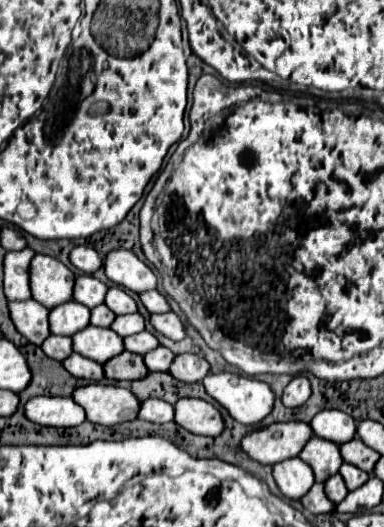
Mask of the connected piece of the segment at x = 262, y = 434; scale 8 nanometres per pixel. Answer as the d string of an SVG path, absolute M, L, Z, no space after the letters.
M277 422L249 432L241 440L241 450L259 464L277 464L285 458L299 456L313 436L305 422Z

